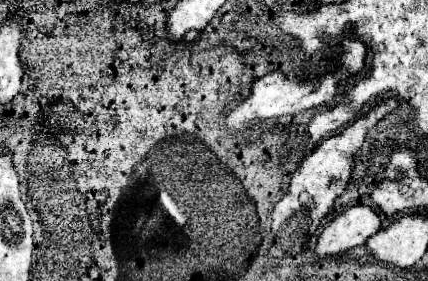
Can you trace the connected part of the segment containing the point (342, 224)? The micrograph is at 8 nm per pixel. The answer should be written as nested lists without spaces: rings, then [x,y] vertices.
[[[354,205],[332,219],[318,237],[316,255],[340,255],[346,249],[364,245],[380,229],[380,217],[368,205]]]

